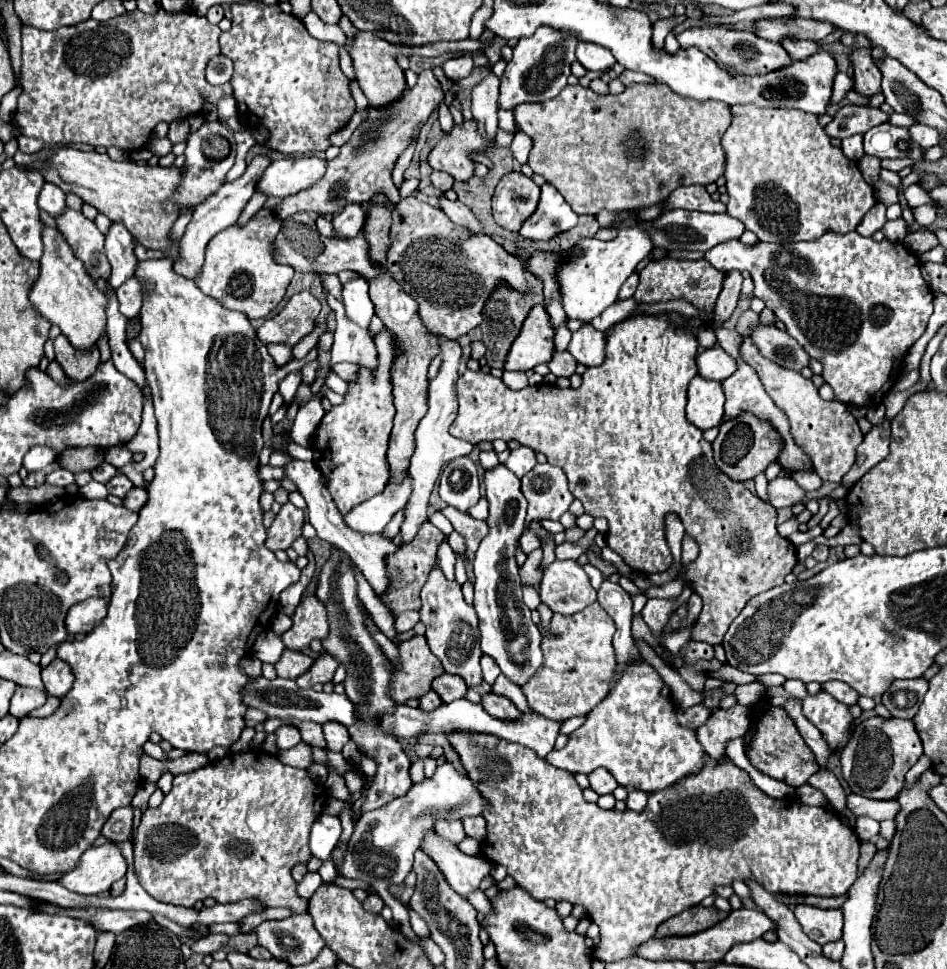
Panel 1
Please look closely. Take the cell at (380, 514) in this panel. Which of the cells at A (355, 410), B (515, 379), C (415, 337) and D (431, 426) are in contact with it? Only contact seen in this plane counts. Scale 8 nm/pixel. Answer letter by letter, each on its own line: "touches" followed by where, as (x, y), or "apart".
A: touches (366, 499)
B: apart
C: touches (402, 476)
D: touches (410, 487)

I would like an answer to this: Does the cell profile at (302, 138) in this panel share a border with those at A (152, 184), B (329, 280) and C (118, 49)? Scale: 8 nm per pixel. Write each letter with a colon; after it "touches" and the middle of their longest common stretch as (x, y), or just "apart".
A: apart
B: apart
C: touches (219, 43)

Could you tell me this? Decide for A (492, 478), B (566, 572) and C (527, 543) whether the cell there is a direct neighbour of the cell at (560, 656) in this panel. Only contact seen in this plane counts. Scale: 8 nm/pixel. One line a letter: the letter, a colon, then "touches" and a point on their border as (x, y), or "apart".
A: touches (541, 662)
B: touches (576, 611)
C: apart

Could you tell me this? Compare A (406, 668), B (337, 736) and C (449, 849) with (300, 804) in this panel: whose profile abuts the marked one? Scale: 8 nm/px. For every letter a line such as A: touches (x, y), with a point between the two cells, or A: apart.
A: apart
B: apart
C: apart

